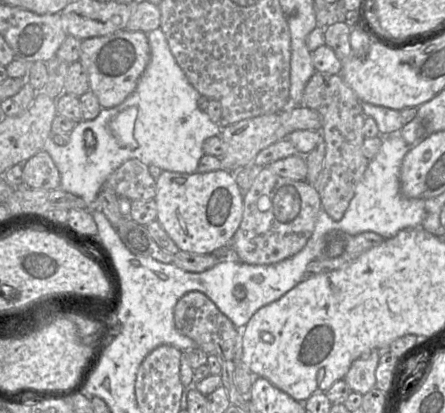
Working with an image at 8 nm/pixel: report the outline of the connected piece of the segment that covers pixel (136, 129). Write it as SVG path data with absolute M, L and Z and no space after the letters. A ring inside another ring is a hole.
M160 28L152 30L147 33L147 39L150 60L134 92L120 105L110 109L102 108L95 119L77 123L71 131L68 144L55 144L52 133L44 144L44 151L51 156L59 170L60 189L82 198L88 205L96 200L108 177L130 159L140 160L147 166L157 166L163 171L184 174L197 172L199 161L204 155L203 143L210 137L220 136L222 131L219 124L213 123L209 116L199 109L198 99L201 95L176 62L163 31Z

